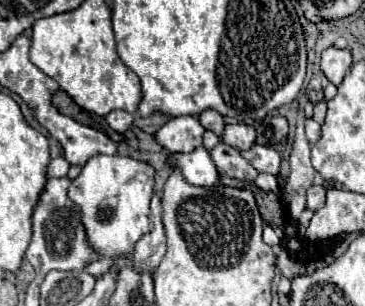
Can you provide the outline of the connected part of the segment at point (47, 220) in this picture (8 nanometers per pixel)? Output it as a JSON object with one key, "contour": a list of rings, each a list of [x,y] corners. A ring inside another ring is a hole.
{"contour":[[[49,178],[47,186],[39,198],[39,204],[33,212],[33,238],[25,252],[25,258],[37,272],[37,280],[41,280],[51,270],[85,270],[85,266],[99,258],[99,252],[91,248],[87,240],[87,232],[83,228],[83,216],[75,204],[71,204],[67,190],[71,186],[71,178]]]}

